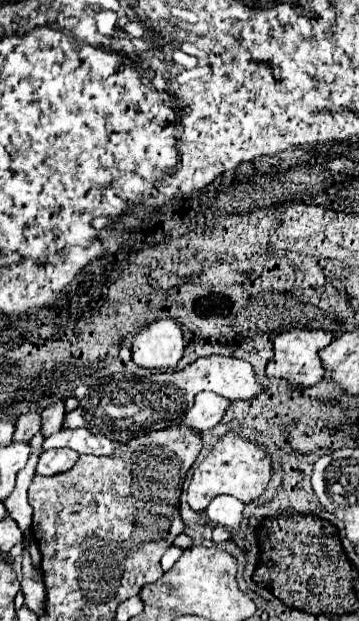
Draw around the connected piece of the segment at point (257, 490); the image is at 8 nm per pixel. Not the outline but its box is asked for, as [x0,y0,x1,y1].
[187,431,273,509]

